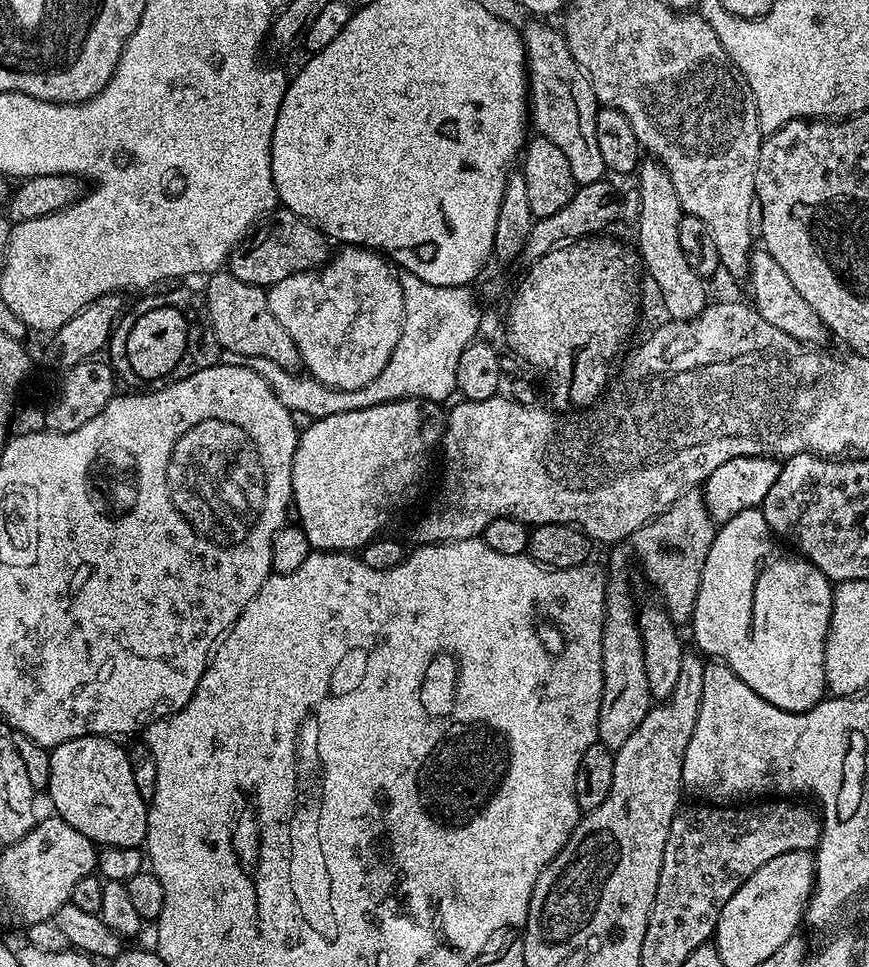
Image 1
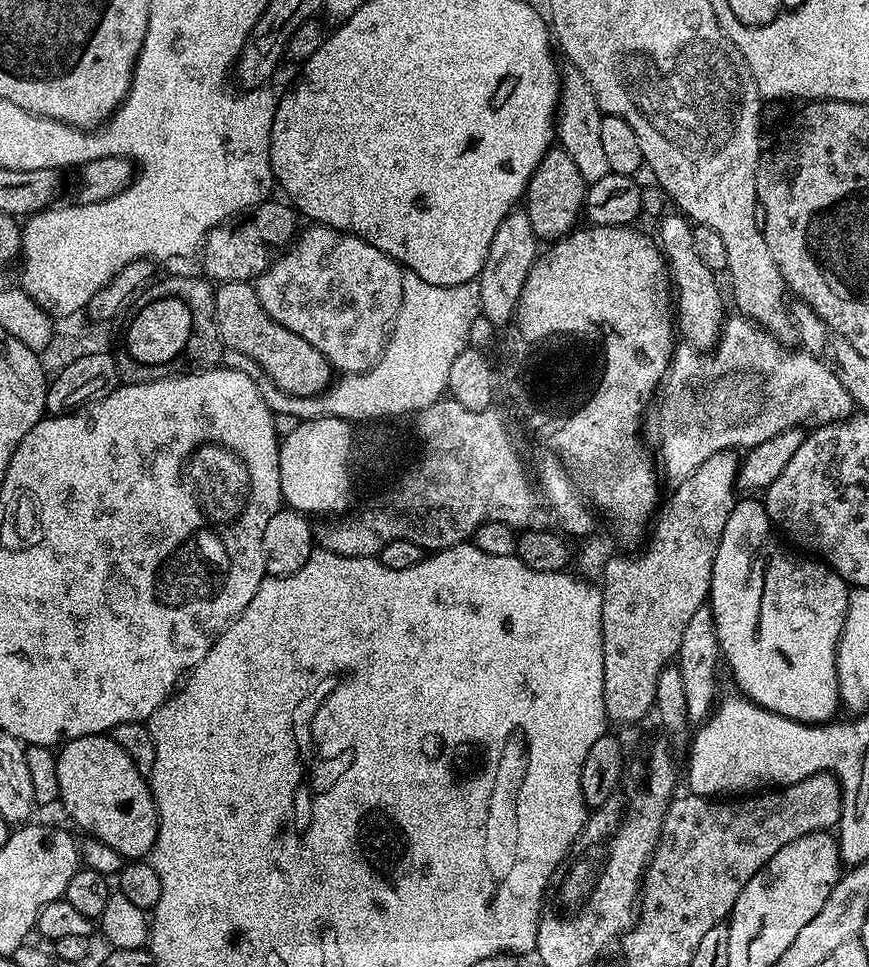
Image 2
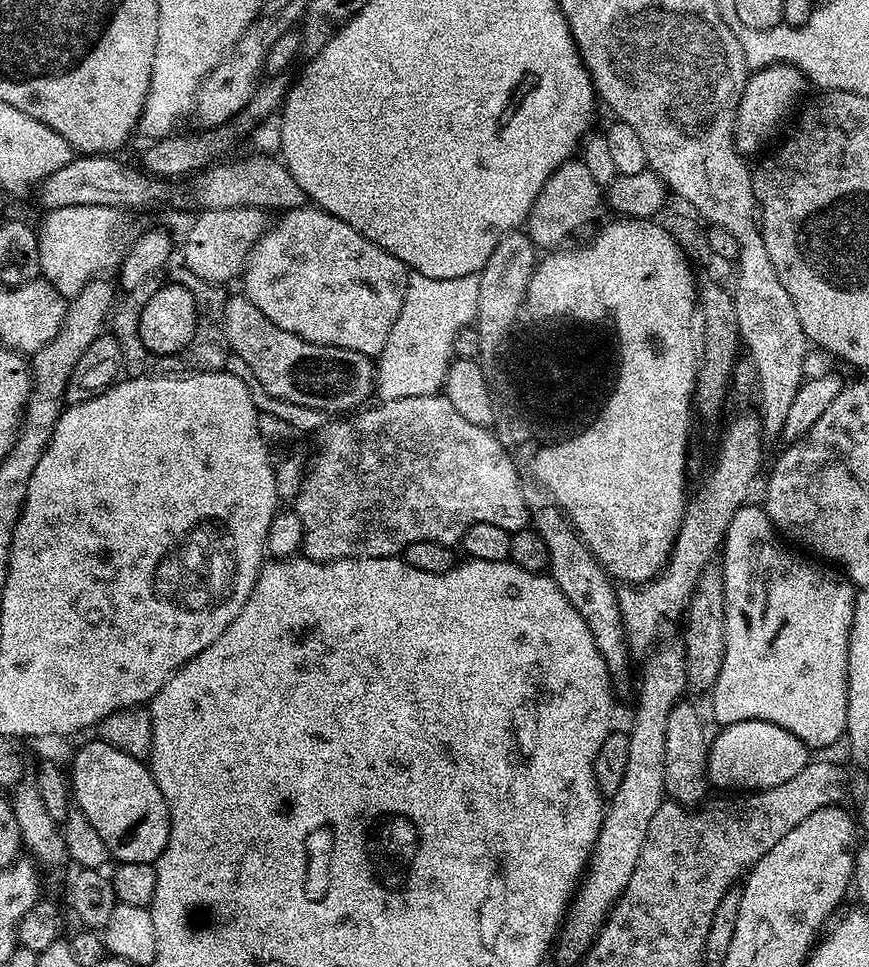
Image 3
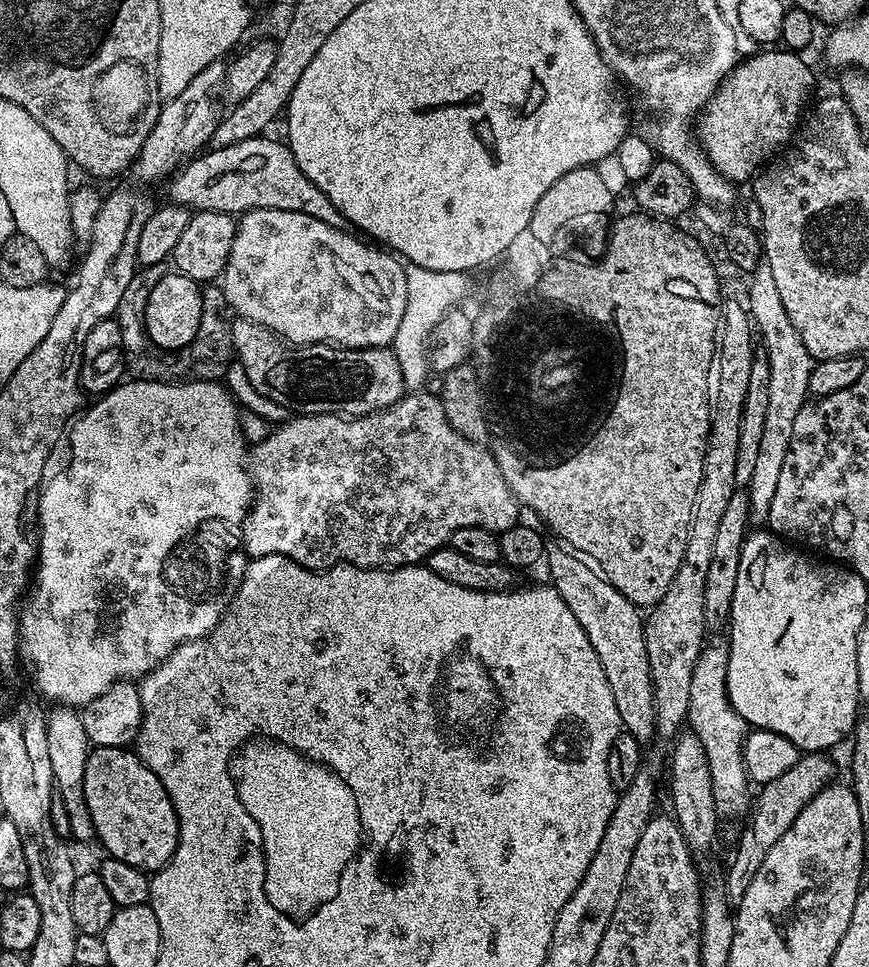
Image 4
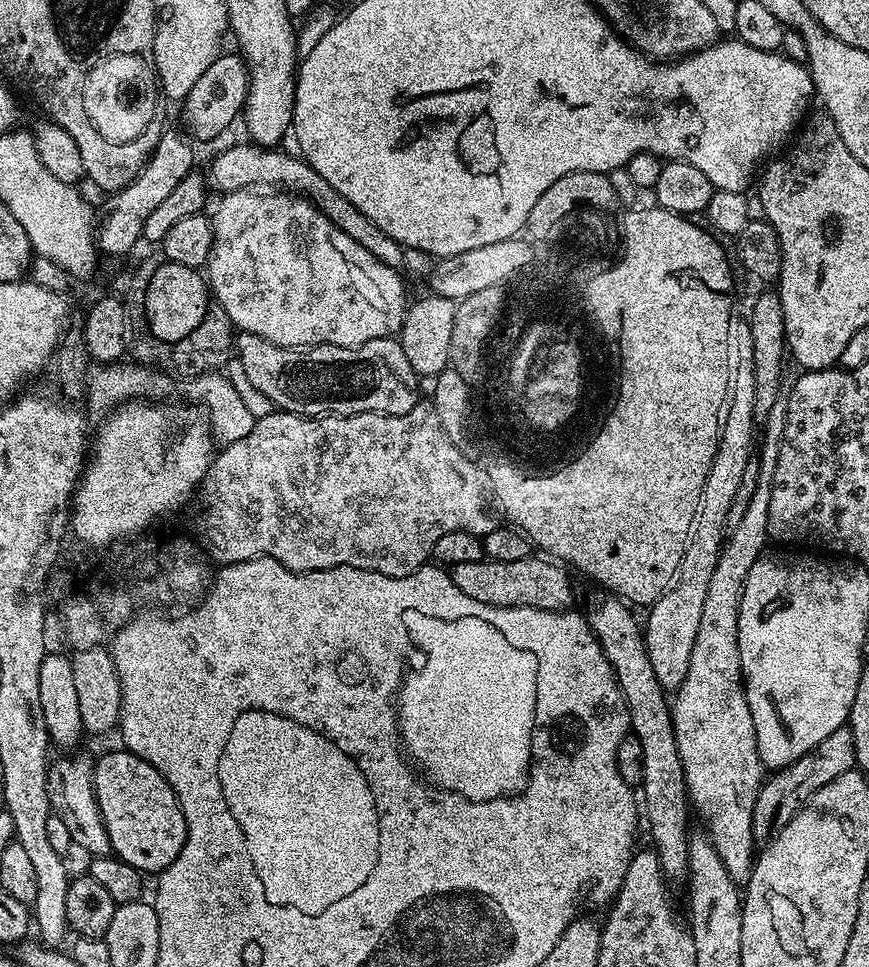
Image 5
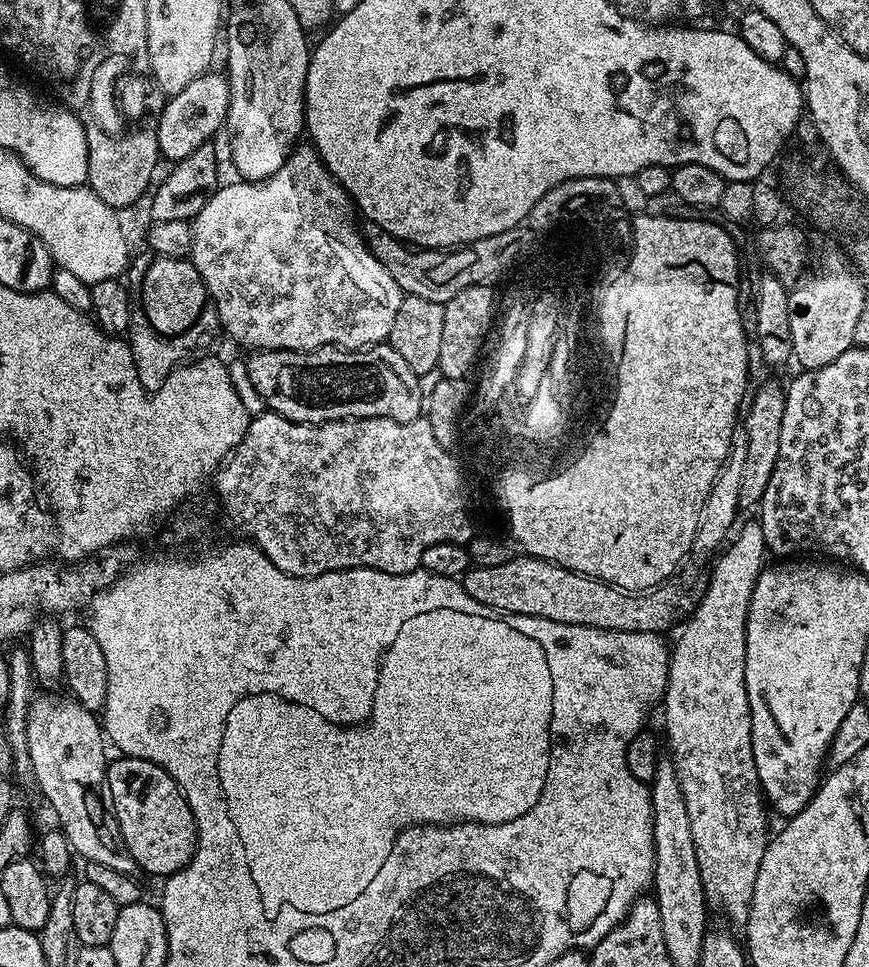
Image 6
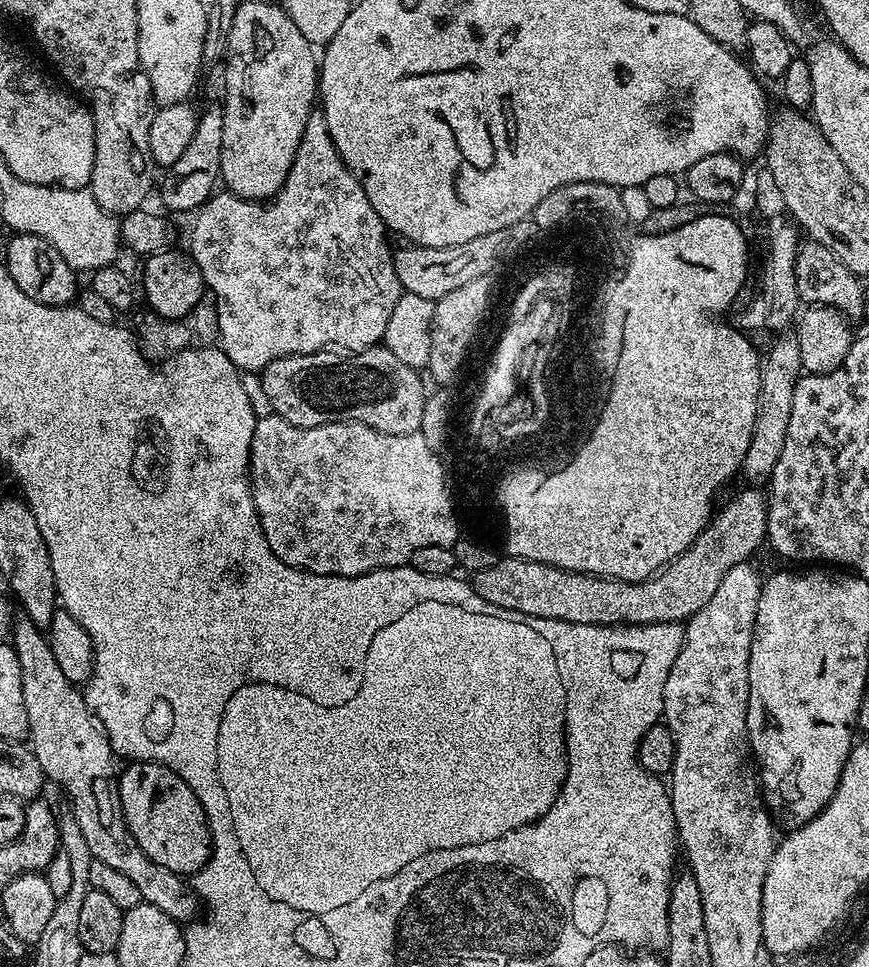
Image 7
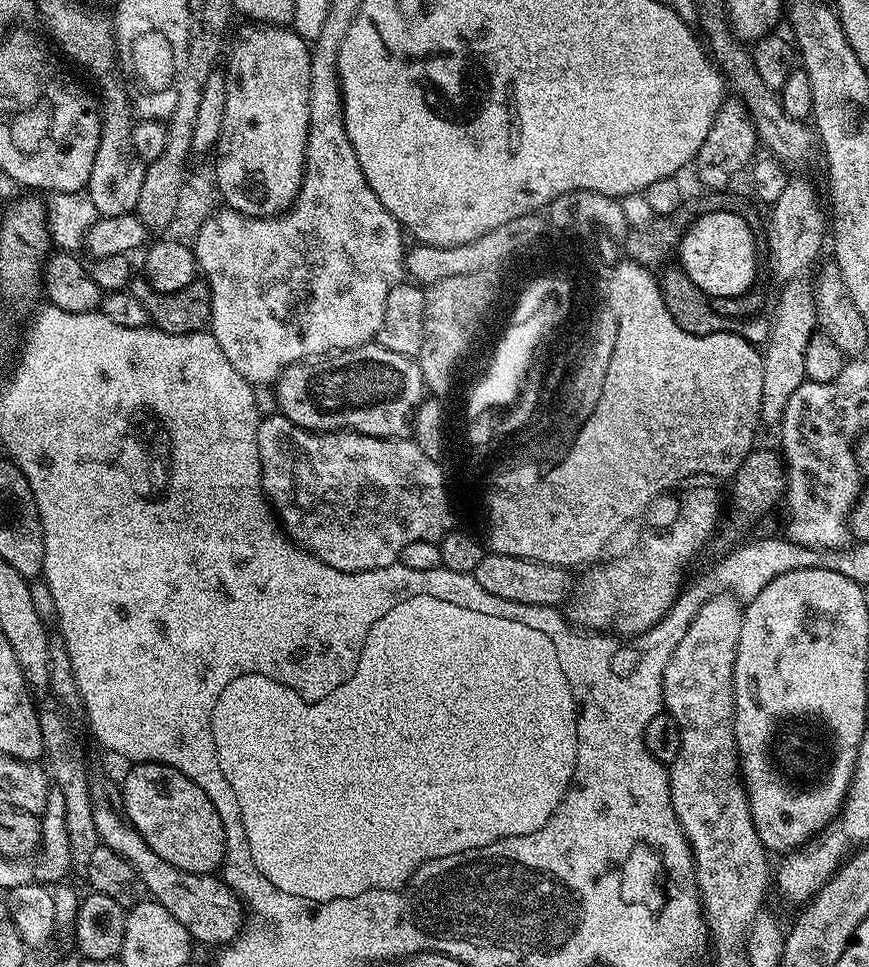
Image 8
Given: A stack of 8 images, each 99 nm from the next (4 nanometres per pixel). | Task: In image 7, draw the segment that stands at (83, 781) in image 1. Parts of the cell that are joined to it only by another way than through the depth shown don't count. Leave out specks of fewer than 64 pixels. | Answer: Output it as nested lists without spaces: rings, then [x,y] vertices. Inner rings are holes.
[[[138,760],[127,765],[128,769],[118,776],[118,807],[124,817],[124,825],[138,842],[140,849],[158,866],[177,872],[179,876],[191,877],[212,855],[212,834],[208,830],[208,819],[190,786],[178,774],[166,766],[153,764],[150,760]]]

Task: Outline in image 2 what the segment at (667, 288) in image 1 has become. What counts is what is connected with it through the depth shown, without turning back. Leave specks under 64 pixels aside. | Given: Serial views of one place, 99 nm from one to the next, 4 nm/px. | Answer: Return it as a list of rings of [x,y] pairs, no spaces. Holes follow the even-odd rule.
[[[675,215],[668,216],[661,222],[660,236],[658,235],[660,250],[664,254],[664,261],[668,263],[668,275],[674,289],[674,324],[679,335],[680,332],[684,335],[682,337],[683,343],[689,344],[692,348],[697,348],[700,352],[707,352],[715,348],[720,340],[720,332],[724,329],[726,319],[724,300],[720,297],[719,286],[716,285],[717,273],[712,272],[710,266],[706,266],[706,262],[702,262],[702,258],[698,258],[698,254],[694,251],[693,225],[683,215]]]

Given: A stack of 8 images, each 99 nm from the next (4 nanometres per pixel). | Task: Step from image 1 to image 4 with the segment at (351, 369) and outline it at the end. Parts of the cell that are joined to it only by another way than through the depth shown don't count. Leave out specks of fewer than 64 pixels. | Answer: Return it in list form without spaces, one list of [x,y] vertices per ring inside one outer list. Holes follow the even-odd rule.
[[[251,208],[236,221],[234,246],[230,246],[230,258],[224,267],[222,287],[229,309],[237,317],[258,322],[281,340],[297,346],[389,347],[406,310],[405,265],[391,251],[351,234],[356,235],[344,228],[326,226],[326,222],[310,218],[310,214]]]

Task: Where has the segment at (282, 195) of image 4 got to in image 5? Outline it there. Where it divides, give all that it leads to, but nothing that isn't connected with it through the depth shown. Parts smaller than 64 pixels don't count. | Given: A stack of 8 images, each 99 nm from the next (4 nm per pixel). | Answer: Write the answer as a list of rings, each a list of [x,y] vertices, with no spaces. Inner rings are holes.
[[[243,143],[218,153],[212,160],[212,169],[207,169],[206,179],[215,191],[217,188],[217,193],[237,192],[243,188],[250,188],[279,190],[302,196],[323,216],[330,218],[330,222],[334,222],[334,226],[338,226],[342,234],[350,234],[350,238],[354,238],[354,242],[358,242],[358,246],[362,246],[366,254],[374,254],[378,262],[391,268],[397,270],[404,268],[404,248],[401,244],[390,238],[390,234],[378,230],[378,226],[374,226],[374,222],[370,222],[370,218],[366,218],[362,210],[358,210],[347,198],[342,198],[342,194],[338,194],[338,190],[334,190],[334,186],[330,186],[330,182],[326,182],[326,178],[322,178],[322,174],[318,174],[318,170],[311,168],[303,158],[296,154],[291,156],[288,152],[279,152],[281,149],[276,146],[261,148],[259,144]]]

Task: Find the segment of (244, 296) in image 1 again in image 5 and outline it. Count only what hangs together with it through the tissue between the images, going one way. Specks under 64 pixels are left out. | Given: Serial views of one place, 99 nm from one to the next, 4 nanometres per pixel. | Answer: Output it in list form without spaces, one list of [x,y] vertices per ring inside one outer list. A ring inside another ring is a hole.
[[[240,332],[239,335],[235,337],[234,352],[242,362],[242,367],[246,369],[246,375],[250,378],[250,383],[253,384],[257,390],[262,390],[262,394],[266,394],[266,398],[270,398],[270,402],[273,406],[286,412],[293,412],[299,416],[353,416],[359,412],[381,412],[387,416],[397,416],[398,414],[406,414],[406,410],[414,410],[414,406],[421,399],[421,381],[418,379],[414,369],[411,368],[409,359],[403,354],[399,339],[393,338],[392,336],[374,338],[370,342],[366,342],[357,348],[343,348],[342,346],[334,346],[333,344],[317,344],[315,348],[293,350],[291,348],[279,348],[277,344],[270,342],[266,338],[262,338],[258,334]]]

